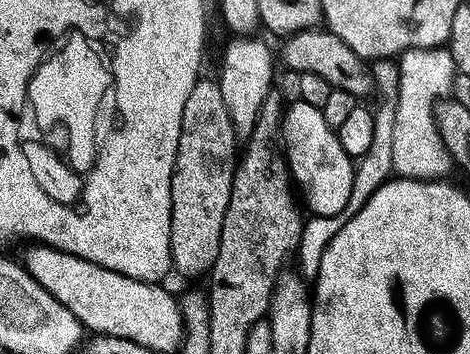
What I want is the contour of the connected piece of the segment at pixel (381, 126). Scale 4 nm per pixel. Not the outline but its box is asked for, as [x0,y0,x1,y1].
[297,57,399,283]

